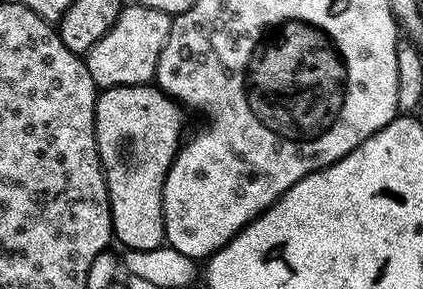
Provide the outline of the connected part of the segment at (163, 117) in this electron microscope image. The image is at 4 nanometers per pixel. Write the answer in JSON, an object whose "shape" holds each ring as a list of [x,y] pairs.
{"shape":[[[157,85],[107,87],[99,94],[96,105],[96,145],[110,194],[110,216],[114,226],[112,235],[117,242],[119,239],[123,243],[126,251],[163,246],[166,226],[162,216],[162,190],[168,169],[184,142],[182,114],[183,108]]]}

